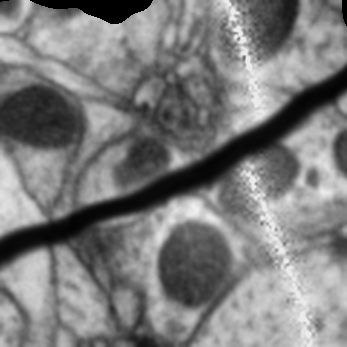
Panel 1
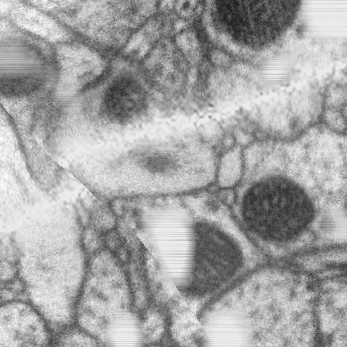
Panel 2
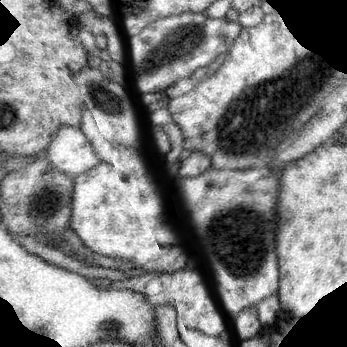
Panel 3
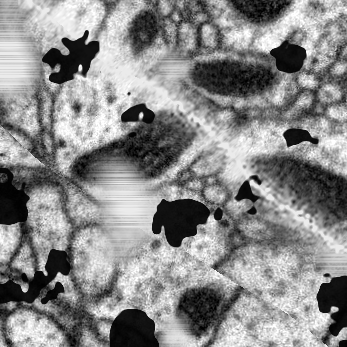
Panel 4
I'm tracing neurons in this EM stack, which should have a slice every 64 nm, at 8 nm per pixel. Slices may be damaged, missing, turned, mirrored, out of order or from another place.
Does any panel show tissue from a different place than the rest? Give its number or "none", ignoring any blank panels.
none

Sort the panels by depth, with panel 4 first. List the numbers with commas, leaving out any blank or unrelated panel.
4, 3, 2, 1

